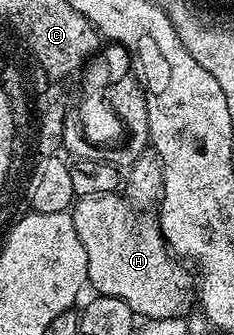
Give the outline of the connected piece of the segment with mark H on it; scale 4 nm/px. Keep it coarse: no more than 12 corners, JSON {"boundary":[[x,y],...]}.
{"boundary":[[121,193],[78,198],[89,285],[181,318],[196,278]]}

